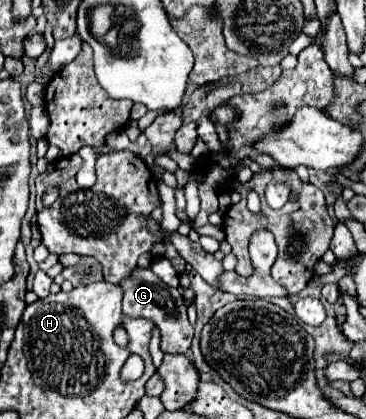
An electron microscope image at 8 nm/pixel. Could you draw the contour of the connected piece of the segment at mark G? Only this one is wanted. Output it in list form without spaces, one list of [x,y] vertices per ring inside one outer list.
[[[135,267],[127,279],[121,281],[123,287],[123,313],[127,317],[145,317],[151,319],[161,331],[161,351],[163,353],[185,353],[191,347],[193,327],[187,319],[187,307],[181,301],[177,289],[161,283],[151,269]]]

